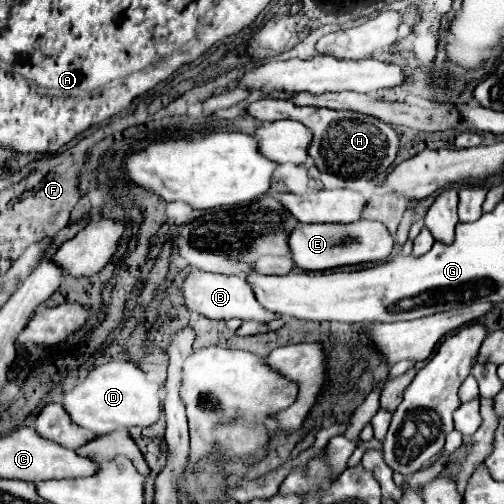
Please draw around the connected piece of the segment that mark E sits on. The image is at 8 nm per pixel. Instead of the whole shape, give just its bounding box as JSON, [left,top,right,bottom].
[288,220,394,272]

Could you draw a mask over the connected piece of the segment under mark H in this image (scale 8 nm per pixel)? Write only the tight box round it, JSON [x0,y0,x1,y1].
[248,98,400,180]

